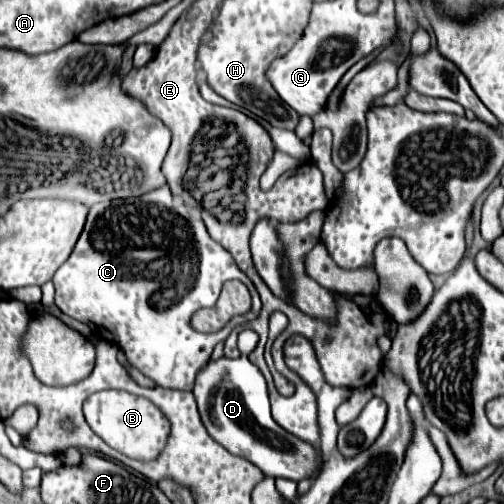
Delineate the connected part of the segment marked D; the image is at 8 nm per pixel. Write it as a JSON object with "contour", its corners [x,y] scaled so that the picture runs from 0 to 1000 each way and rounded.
{"contour":[[[492,708],[476,712],[417,712],[389,744],[381,772],[393,815],[405,847],[417,867],[433,875],[460,903],[484,907],[508,927],[516,927],[532,946],[560,946],[575,954],[599,954],[627,946],[639,931],[643,911],[635,907],[635,891],[583,867],[567,851],[560,851],[536,823],[536,804],[512,808],[516,788],[532,788],[524,744],[508,724],[492,716]]]}

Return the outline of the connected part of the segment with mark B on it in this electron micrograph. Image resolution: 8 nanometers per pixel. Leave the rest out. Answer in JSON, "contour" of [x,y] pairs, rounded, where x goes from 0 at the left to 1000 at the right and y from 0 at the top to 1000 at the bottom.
{"contour":[[[214,772],[214,776],[194,776],[179,784],[179,792],[171,792],[167,800],[167,827],[175,843],[187,851],[187,859],[198,863],[218,887],[274,915],[310,911],[329,887],[329,875],[337,863],[333,827],[294,792],[262,784],[254,776]]]}

